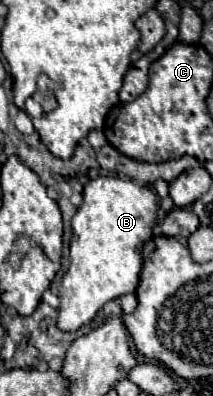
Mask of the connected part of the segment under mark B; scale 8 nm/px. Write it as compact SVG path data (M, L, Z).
M98 176L84 186L84 202L72 218L72 242L70 242L70 268L60 286L58 328L64 332L76 332L88 324L106 302L134 292L138 286L138 274L142 268L142 244L152 238L152 222L156 219L158 197L147 186L138 186L130 179Z

